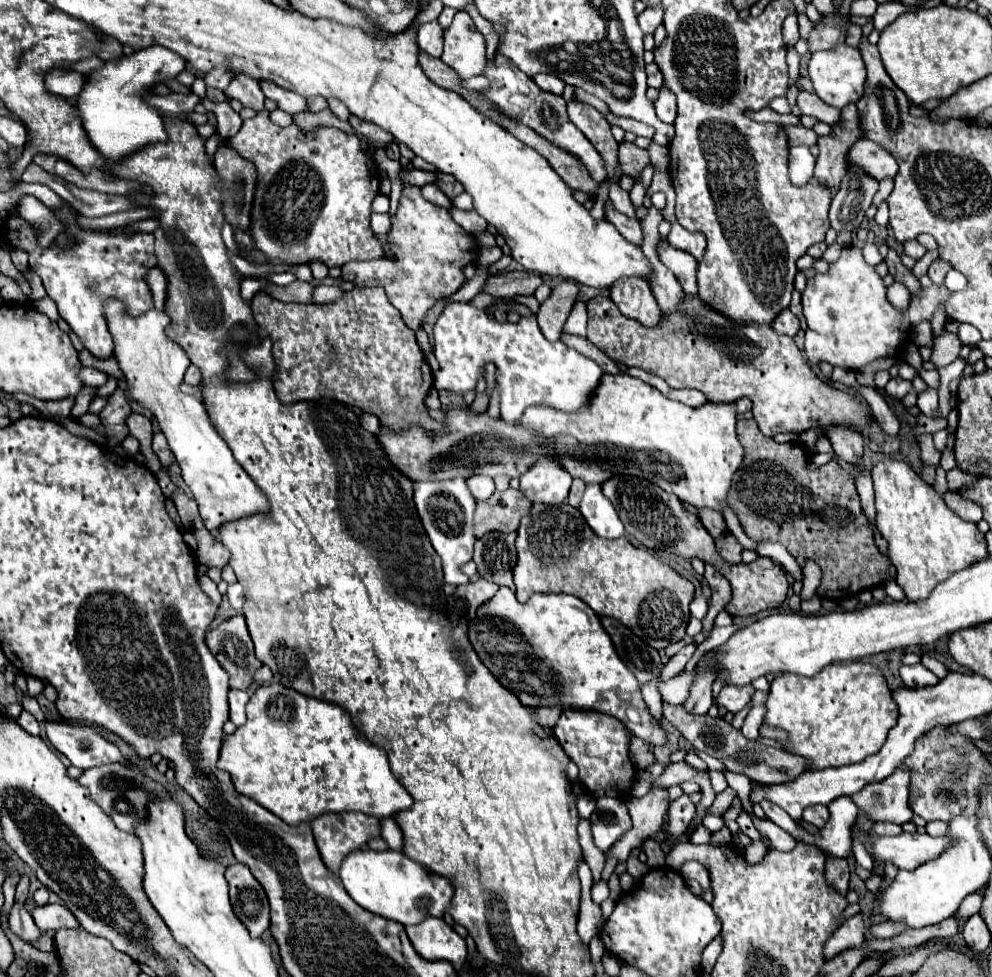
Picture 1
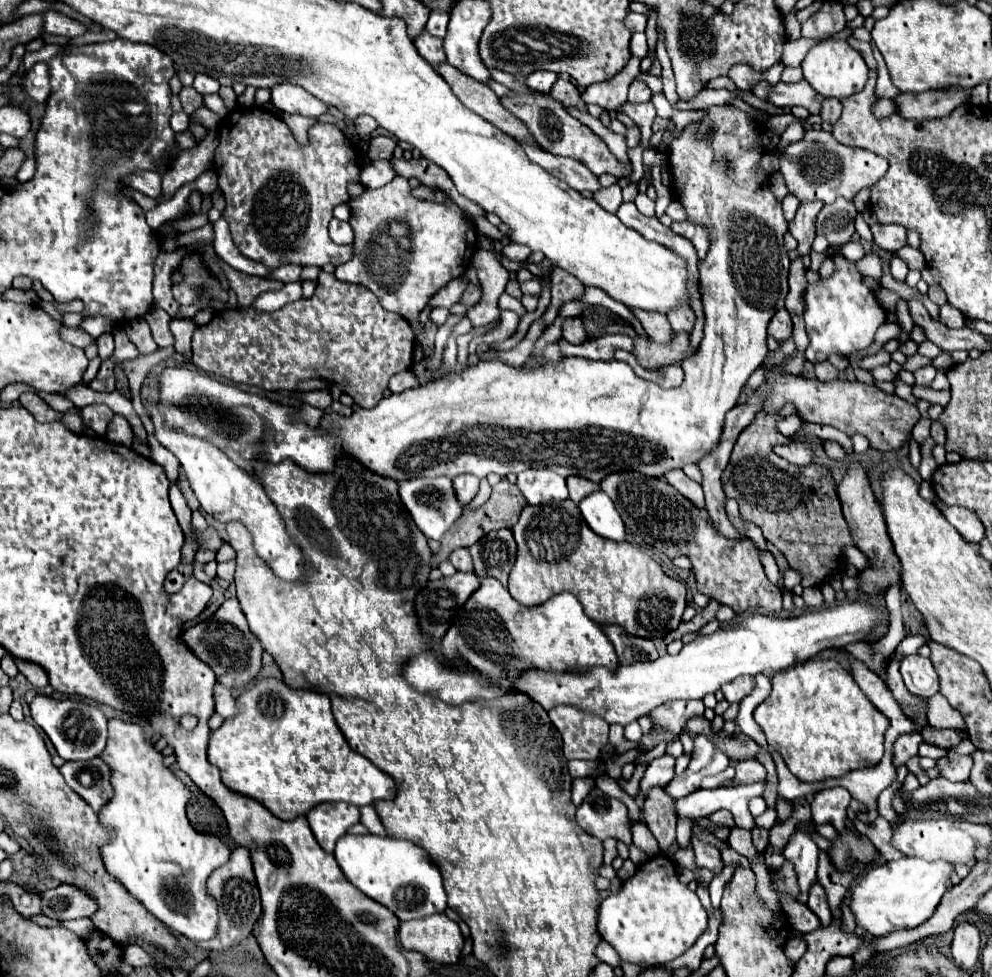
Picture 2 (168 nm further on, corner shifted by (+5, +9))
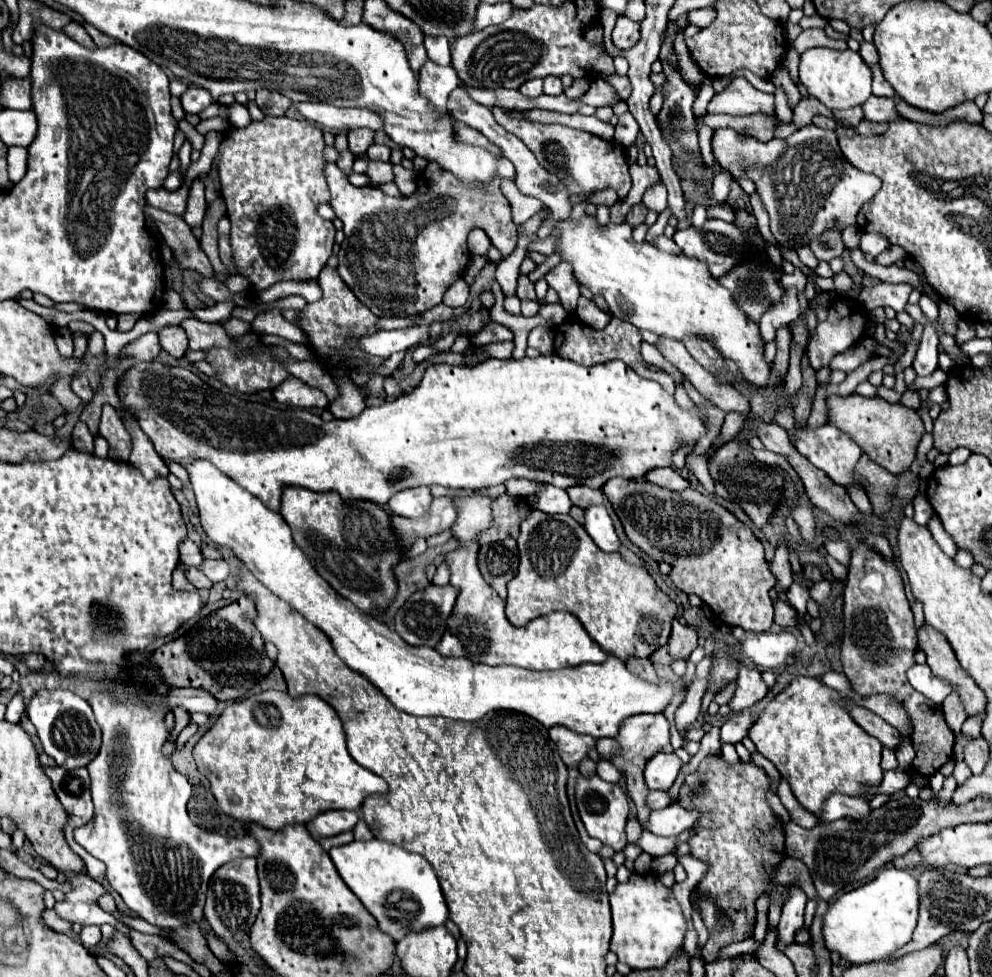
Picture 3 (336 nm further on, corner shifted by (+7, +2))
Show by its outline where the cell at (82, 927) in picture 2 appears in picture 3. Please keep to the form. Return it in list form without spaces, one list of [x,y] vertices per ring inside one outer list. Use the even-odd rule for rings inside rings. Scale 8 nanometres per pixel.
[[[95,925],[84,926],[80,932],[80,938],[86,946],[96,945],[100,942],[101,937],[100,927]]]

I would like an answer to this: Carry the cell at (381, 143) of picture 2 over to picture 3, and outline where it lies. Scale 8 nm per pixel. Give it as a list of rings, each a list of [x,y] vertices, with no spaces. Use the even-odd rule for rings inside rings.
[[[375,143],[367,149],[367,157],[373,159],[373,161],[389,161],[389,153],[391,153],[389,147],[385,147],[385,145],[375,145]]]

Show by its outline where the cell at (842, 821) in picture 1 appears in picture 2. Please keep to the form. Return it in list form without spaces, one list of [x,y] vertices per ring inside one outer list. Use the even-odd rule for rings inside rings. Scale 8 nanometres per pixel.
[[[801,822],[795,832],[791,834],[787,846],[783,848],[785,860],[795,864],[797,878],[799,878],[799,902],[807,902],[807,892],[817,878],[817,862],[819,862],[819,846],[813,840],[817,834],[815,822]]]

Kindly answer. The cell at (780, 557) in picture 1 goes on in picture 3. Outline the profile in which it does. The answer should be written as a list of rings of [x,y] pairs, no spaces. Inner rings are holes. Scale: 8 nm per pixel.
[[[693,453],[693,457],[687,457],[687,465],[689,465],[689,469],[693,471],[693,475],[697,477],[697,481],[707,489],[707,493],[715,493],[715,489],[713,489],[713,479],[711,479],[711,475],[709,475],[709,471],[707,471],[707,461],[705,461],[707,457],[705,455],[695,455]]]

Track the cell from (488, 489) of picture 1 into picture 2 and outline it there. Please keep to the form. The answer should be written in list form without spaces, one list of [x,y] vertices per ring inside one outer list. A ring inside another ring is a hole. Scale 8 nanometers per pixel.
[[[461,474],[453,480],[453,486],[455,486],[459,502],[463,506],[467,506],[475,498],[475,494],[479,492],[479,478],[473,474]]]

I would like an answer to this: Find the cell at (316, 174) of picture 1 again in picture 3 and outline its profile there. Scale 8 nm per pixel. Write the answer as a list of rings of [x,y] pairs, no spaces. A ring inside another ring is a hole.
[[[265,117],[263,121],[253,121],[251,125],[243,127],[243,129],[231,129],[225,137],[225,141],[221,143],[219,155],[219,177],[221,177],[221,195],[227,203],[227,217],[231,221],[231,249],[233,249],[233,261],[237,267],[237,273],[241,277],[245,277],[253,289],[263,291],[269,289],[273,283],[277,281],[313,281],[319,277],[319,271],[325,267],[327,259],[331,257],[331,249],[335,243],[335,227],[331,221],[321,219],[317,215],[317,203],[329,201],[329,187],[325,181],[325,159],[323,159],[323,133],[317,125],[311,125],[305,119],[291,119],[291,117]]]

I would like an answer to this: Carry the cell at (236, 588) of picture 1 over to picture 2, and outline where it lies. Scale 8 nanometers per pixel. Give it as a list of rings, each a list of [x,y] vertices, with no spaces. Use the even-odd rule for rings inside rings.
[[[235,560],[217,564],[217,576],[219,576],[219,578],[223,578],[223,580],[227,580],[227,582],[233,582],[233,572],[235,572]]]

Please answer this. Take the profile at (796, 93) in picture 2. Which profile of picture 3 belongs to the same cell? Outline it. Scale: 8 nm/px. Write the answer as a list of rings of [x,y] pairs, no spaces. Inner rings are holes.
[[[735,77],[721,93],[715,93],[707,105],[707,113],[727,113],[727,115],[753,115],[775,111],[775,97],[757,91],[745,77]]]

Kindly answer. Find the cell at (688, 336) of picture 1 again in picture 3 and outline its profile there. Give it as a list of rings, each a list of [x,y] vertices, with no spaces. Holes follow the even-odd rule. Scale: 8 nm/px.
[[[855,393],[849,397],[831,397],[827,399],[827,405],[829,405],[829,423],[849,433],[875,463],[879,463],[893,475],[901,475],[911,467],[917,453],[917,445],[925,433],[923,421],[915,409],[907,409],[899,403],[891,405],[879,397],[867,399]]]

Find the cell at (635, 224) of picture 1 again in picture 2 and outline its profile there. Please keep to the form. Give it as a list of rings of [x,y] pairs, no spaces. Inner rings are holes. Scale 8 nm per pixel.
[[[521,142],[521,146],[533,162],[537,162],[547,172],[551,172],[557,178],[561,178],[563,182],[567,182],[573,190],[589,190],[589,192],[601,190],[601,184],[599,184],[597,176],[593,172],[589,172],[581,162],[549,154],[549,152],[545,152],[545,150],[541,150],[539,146],[533,146],[533,144]]]

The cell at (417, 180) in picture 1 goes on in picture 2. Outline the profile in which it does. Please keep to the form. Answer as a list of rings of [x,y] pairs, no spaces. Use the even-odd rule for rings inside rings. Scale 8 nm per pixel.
[[[369,162],[361,172],[361,184],[365,188],[381,188],[395,178],[391,162]]]

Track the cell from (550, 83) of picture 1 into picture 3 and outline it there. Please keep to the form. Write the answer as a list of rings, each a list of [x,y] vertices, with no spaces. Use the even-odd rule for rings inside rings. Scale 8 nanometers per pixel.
[[[531,79],[527,83],[523,83],[519,87],[519,91],[525,95],[525,97],[537,97],[543,93],[543,81],[541,79]]]

